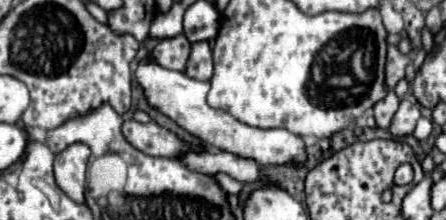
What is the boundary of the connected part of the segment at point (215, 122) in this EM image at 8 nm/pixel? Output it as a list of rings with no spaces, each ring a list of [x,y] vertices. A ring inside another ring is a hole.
[[[145,56],[139,60],[133,78],[143,88],[143,94],[149,106],[159,110],[163,116],[171,118],[175,124],[185,128],[189,134],[193,134],[201,142],[207,142],[225,152],[237,152],[239,156],[253,156],[253,160],[265,166],[287,164],[287,162],[301,164],[305,160],[305,142],[301,136],[291,134],[287,130],[277,130],[277,128],[271,128],[271,130],[253,128],[235,120],[227,112],[211,108],[205,102],[205,96],[209,92],[209,82],[199,82],[199,80],[189,78],[183,72],[167,70],[159,66],[151,56]]]

